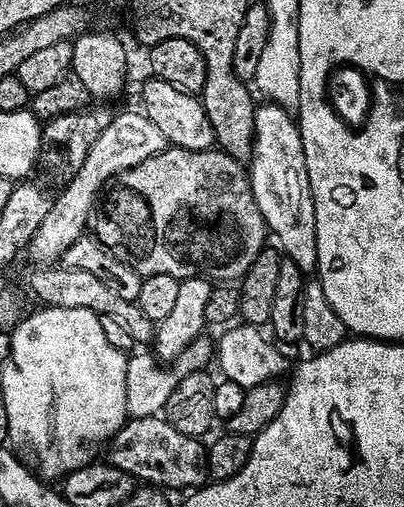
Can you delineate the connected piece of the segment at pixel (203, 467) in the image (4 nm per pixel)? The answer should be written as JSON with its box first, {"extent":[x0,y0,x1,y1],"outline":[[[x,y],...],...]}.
{"extent":[106,416,208,491],"outline":[[[166,416],[128,420],[122,431],[109,442],[106,464],[125,471],[136,482],[146,483],[164,491],[187,489],[194,491],[208,484],[208,450],[197,437],[181,435],[177,427],[167,422]]]}

